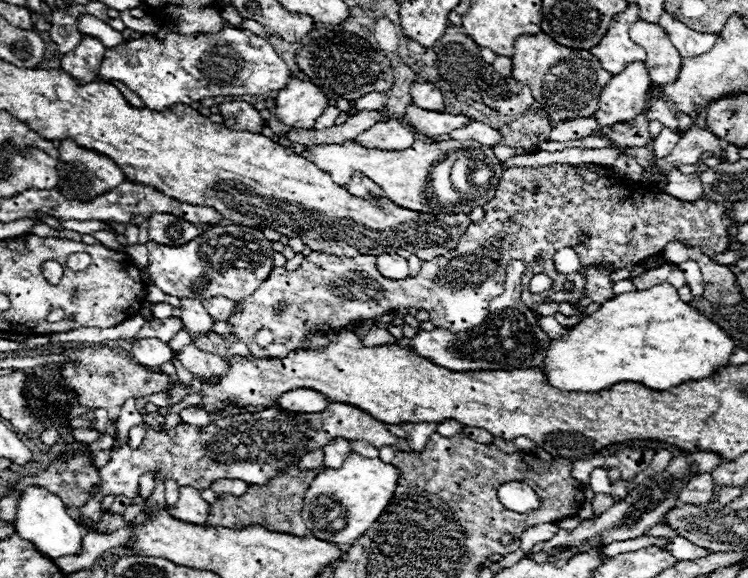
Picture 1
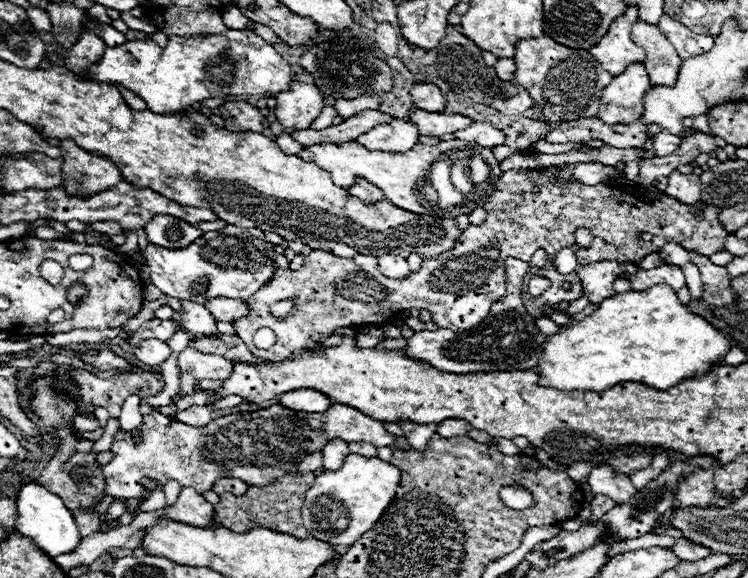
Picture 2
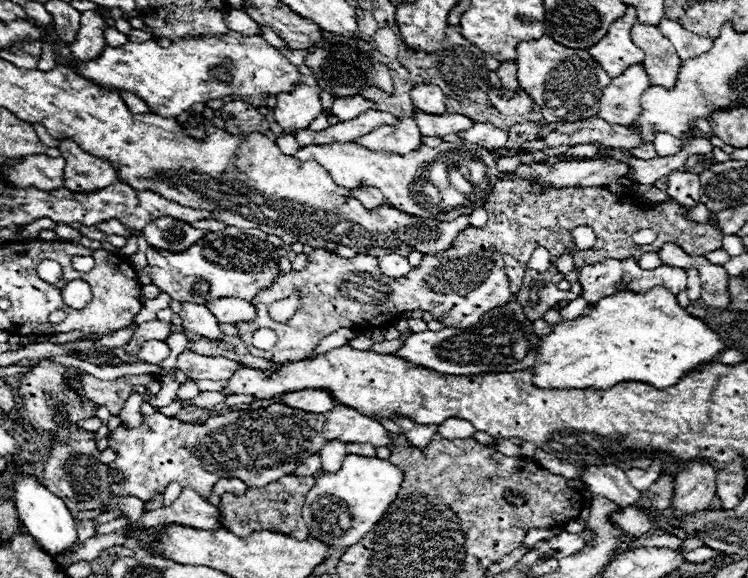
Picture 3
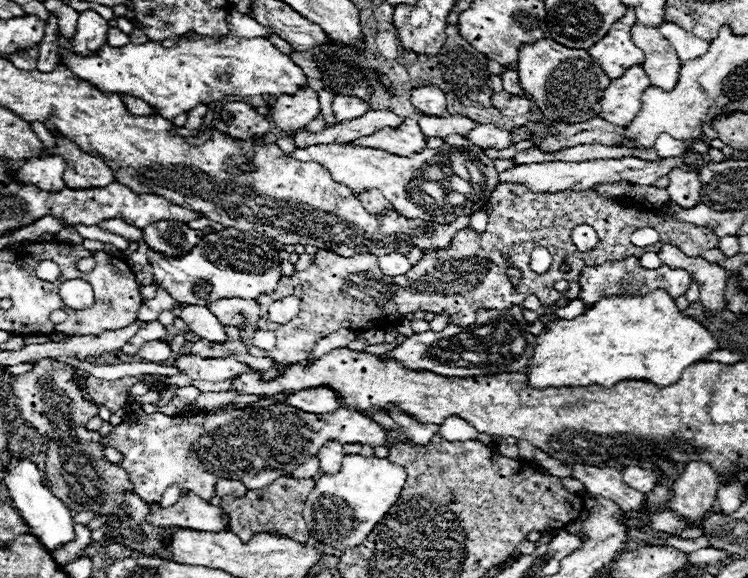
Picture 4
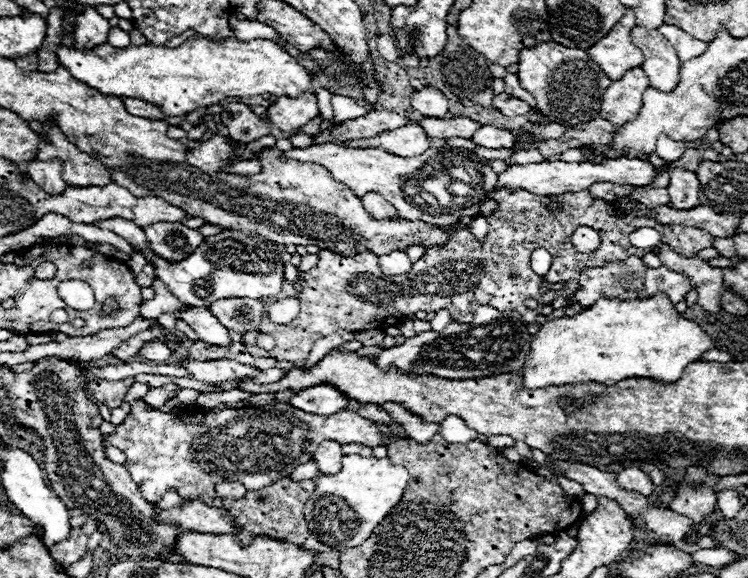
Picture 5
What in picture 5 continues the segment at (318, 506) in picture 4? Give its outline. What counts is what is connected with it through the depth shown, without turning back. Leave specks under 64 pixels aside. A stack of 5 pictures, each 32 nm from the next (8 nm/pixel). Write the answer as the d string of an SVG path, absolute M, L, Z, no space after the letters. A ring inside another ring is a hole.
M350 454L342 458L342 468L334 476L318 476L316 488L306 500L304 518L310 532L318 542L328 544L334 550L354 548L370 536L370 532L390 514L390 508L398 504L408 484L406 468L390 462L388 458L364 458Z

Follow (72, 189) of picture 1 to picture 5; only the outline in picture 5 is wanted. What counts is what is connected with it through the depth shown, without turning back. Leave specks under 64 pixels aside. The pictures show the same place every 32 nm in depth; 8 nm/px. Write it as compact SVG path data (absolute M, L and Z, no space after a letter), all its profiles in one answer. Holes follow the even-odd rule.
M44 124L44 130L50 136L52 144L46 144L44 140L40 140L36 158L38 160L60 158L64 162L62 180L68 186L86 188L86 186L106 186L112 182L106 166L100 160L86 156L86 152L80 152L78 146L66 140L66 136L58 130L58 126Z

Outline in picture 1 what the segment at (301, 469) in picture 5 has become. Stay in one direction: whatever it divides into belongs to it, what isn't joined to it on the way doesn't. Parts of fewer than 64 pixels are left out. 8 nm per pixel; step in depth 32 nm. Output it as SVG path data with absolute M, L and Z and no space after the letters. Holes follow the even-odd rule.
M316 448L314 452L304 454L302 460L298 462L298 466L300 468L318 468L318 466L322 466L322 460L324 460L324 452L322 452L322 448Z

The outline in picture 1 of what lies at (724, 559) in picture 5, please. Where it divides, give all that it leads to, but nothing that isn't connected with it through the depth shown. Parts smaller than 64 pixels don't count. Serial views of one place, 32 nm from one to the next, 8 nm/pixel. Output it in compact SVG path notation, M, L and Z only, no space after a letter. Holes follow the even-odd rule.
M674 536L670 538L670 542L666 546L662 546L666 552L670 552L676 560L694 560L694 558L702 558L708 554L708 550L702 550L700 546L684 540L682 536Z

